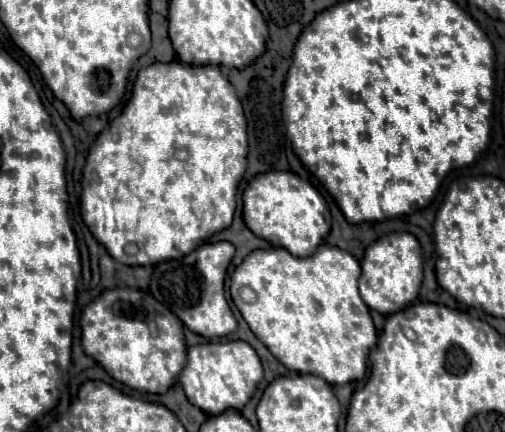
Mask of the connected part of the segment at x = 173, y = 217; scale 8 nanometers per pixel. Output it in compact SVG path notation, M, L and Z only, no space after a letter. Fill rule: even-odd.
M169 62L169 64L151 64L143 70L139 70L131 98L119 118L105 128L95 144L91 146L87 154L87 164L83 170L83 194L81 194L81 216L91 234L107 248L107 252L121 264L127 266L147 266L147 264L159 264L165 260L177 260L193 252L197 246L209 240L219 230L225 230L231 226L233 212L235 212L235 198L239 182L247 168L247 124L243 116L241 102L235 94L235 88L231 82L221 74L217 66L185 66L181 62Z

